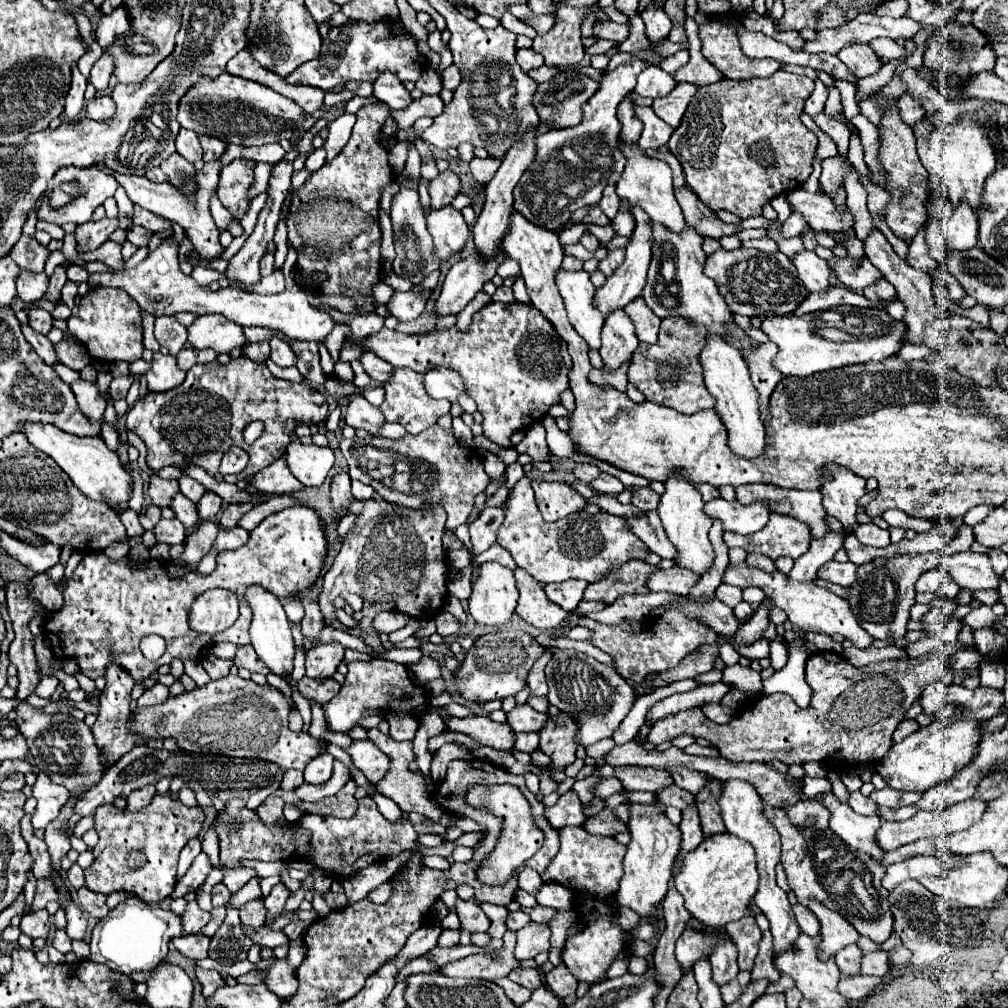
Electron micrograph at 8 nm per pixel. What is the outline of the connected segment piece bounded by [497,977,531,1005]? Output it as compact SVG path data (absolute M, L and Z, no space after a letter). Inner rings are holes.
M507 977L499 979L499 981L497 981L497 985L499 985L499 987L505 991L505 995L507 995L513 1003L517 1003L517 1005L523 1005L523 1003L531 997L531 991L529 991L529 989L521 987L521 985L513 983L513 981L509 981Z

